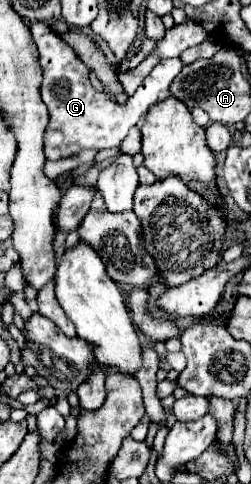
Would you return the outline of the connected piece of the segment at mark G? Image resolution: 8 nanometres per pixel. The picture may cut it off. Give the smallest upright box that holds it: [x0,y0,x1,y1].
[30,22,182,160]

